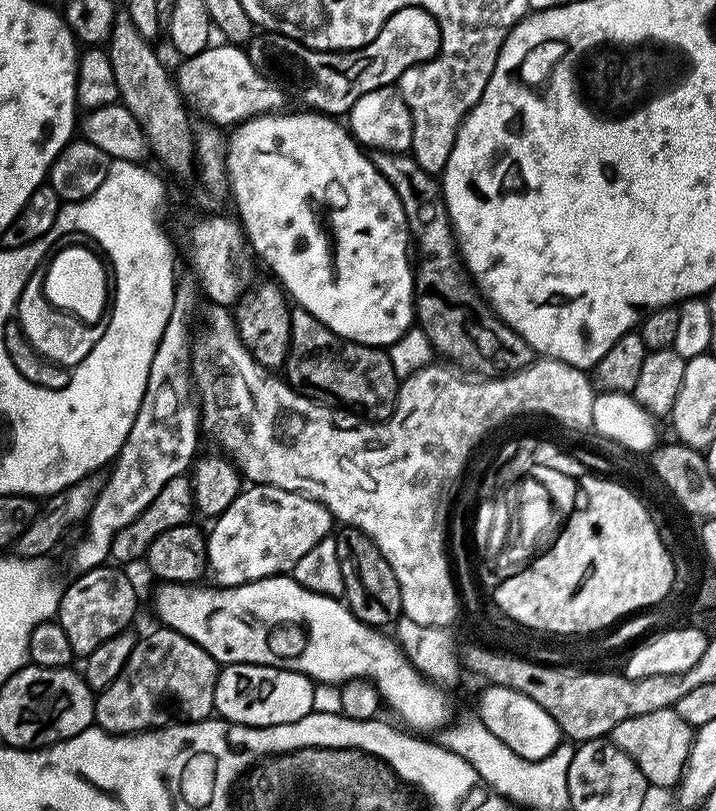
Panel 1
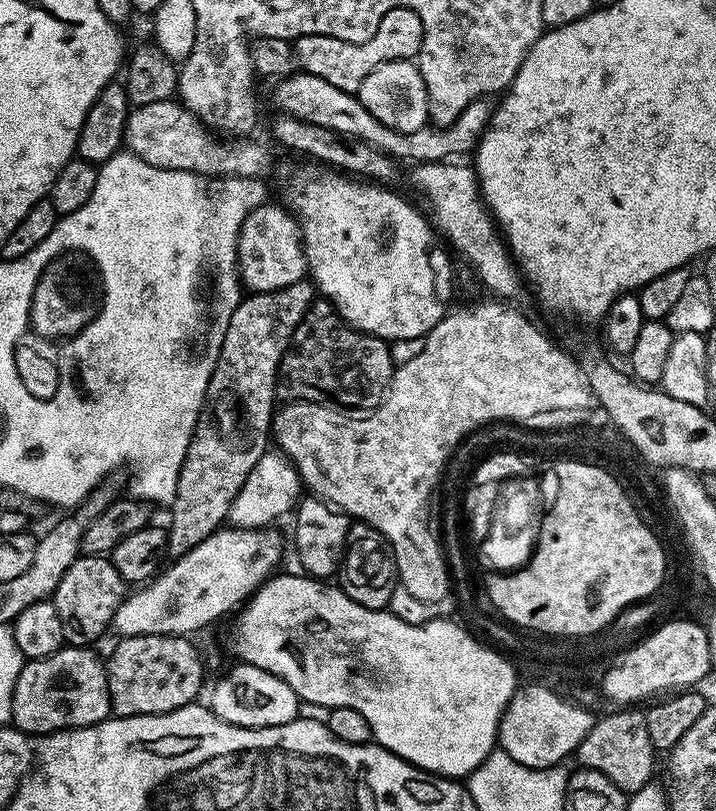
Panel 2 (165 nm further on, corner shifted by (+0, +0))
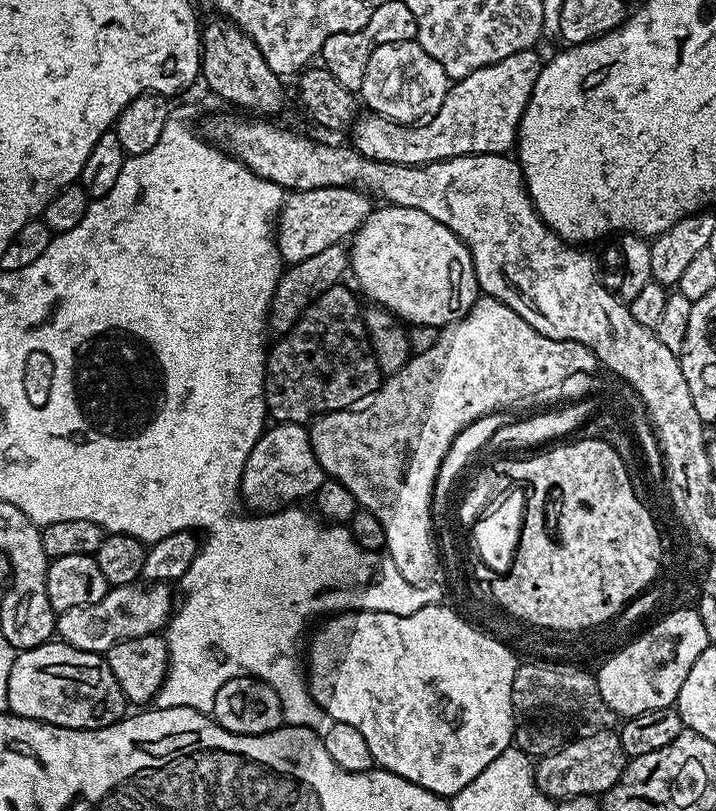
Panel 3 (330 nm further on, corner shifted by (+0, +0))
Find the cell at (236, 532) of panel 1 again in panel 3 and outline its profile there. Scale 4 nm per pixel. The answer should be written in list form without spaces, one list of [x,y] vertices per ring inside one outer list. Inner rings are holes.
[[[159,582],[149,583],[148,588],[127,584],[121,588],[109,587],[102,599],[86,606],[74,606],[74,610],[59,613],[56,632],[65,644],[78,650],[106,654],[110,646],[130,638],[142,638],[159,633],[167,625],[173,611],[172,588]]]

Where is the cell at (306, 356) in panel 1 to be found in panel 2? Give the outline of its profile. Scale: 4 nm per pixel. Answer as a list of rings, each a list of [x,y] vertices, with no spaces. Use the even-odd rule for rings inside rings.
[[[317,298],[309,304],[308,312],[294,330],[280,363],[279,379],[283,387],[284,384],[288,387],[292,400],[309,400],[315,404],[339,406],[344,410],[371,410],[384,399],[384,393],[388,391],[388,384],[392,381],[394,363],[389,345],[387,340],[380,340],[368,332],[351,328],[331,302]]]

